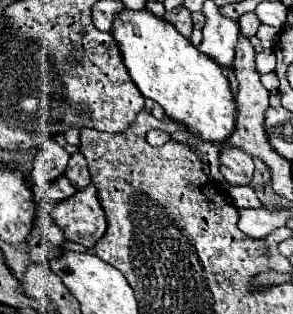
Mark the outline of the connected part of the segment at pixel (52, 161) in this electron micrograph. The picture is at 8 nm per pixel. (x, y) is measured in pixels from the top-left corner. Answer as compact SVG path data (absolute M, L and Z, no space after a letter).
M47 138L39 146L35 160L33 160L33 164L35 164L35 170L33 170L35 186L41 190L47 190L49 184L65 172L67 162L69 162L69 154L53 138Z

